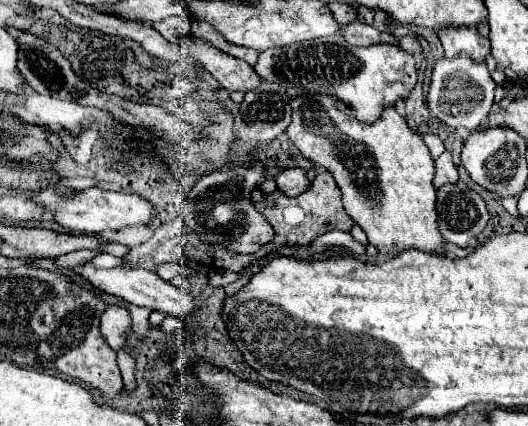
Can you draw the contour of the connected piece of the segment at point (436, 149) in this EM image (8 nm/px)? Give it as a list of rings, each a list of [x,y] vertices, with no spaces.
[[[422,134],[422,138],[424,138],[424,142],[426,142],[426,146],[428,146],[430,154],[432,154],[432,158],[438,158],[444,152],[444,144],[442,144],[442,140],[436,134]]]

